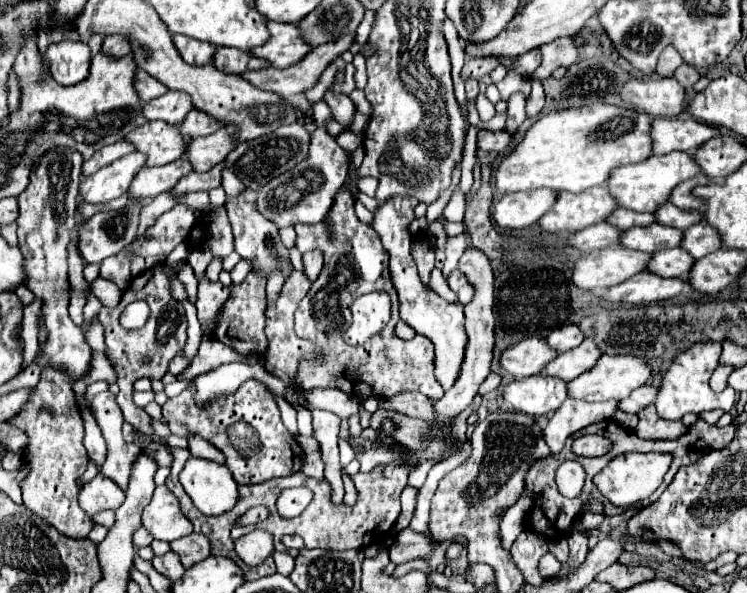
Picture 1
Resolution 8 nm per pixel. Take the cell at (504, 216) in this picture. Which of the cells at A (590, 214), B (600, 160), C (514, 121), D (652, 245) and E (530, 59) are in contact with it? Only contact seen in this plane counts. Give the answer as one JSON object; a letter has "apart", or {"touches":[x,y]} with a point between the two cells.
{"A":{"touches":[547,210]},"B":{"touches":[531,190]},"C":"apart","D":"apart","E":"apart"}

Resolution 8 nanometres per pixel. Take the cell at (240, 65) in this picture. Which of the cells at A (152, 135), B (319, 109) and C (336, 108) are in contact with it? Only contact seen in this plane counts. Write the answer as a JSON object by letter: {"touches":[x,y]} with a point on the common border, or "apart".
{"A":"apart","B":"apart","C":"apart"}

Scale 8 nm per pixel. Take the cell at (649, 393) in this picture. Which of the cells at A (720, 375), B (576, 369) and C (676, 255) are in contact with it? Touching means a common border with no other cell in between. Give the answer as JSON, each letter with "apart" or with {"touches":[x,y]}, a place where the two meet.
{"A":"apart","B":"apart","C":"apart"}

